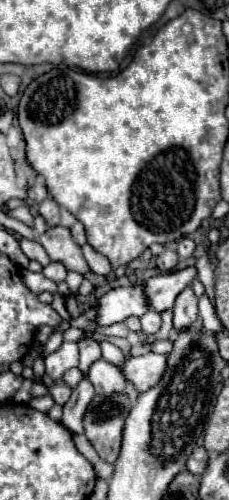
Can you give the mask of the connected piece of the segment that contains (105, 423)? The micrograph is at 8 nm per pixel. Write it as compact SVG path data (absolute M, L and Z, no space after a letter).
M125 394L117 396L93 396L85 412L85 436L97 450L97 454L113 464L121 448L121 432L127 416L127 406L131 400Z

